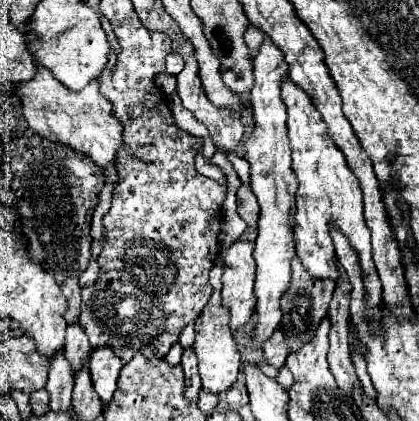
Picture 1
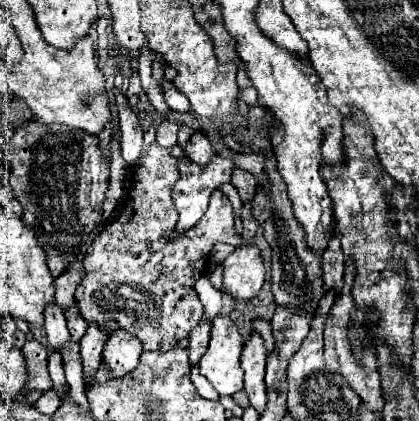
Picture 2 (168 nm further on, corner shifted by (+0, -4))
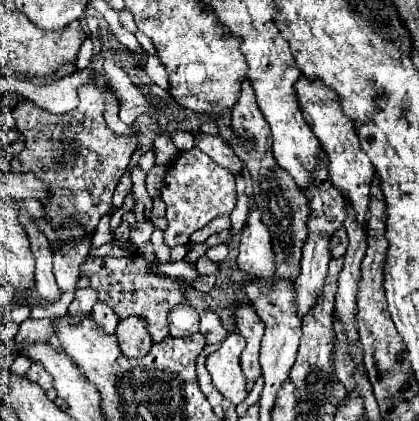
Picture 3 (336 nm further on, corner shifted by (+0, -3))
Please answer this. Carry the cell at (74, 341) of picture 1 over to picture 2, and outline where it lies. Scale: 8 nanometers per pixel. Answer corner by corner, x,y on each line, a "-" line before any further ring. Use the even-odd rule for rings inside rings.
72,304
68,310
66,310
66,324
68,324
68,328
70,328
70,336
72,336
72,340
82,340
82,336
84,336
84,332
86,332
86,322
82,320
82,314
78,312
78,306
76,304

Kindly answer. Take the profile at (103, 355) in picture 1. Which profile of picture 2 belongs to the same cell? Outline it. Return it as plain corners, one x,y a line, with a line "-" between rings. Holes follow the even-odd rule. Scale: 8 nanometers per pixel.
120,328
118,332
112,332
108,344
104,346
102,362
112,370
114,376
126,376
138,366
140,354
142,342
134,334

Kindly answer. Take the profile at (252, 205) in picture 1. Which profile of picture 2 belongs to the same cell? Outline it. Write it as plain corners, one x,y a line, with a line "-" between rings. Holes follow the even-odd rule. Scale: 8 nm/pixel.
234,168
234,172
232,172
232,186
238,190
242,202
250,202
254,198
254,194
256,194
256,180
244,168

